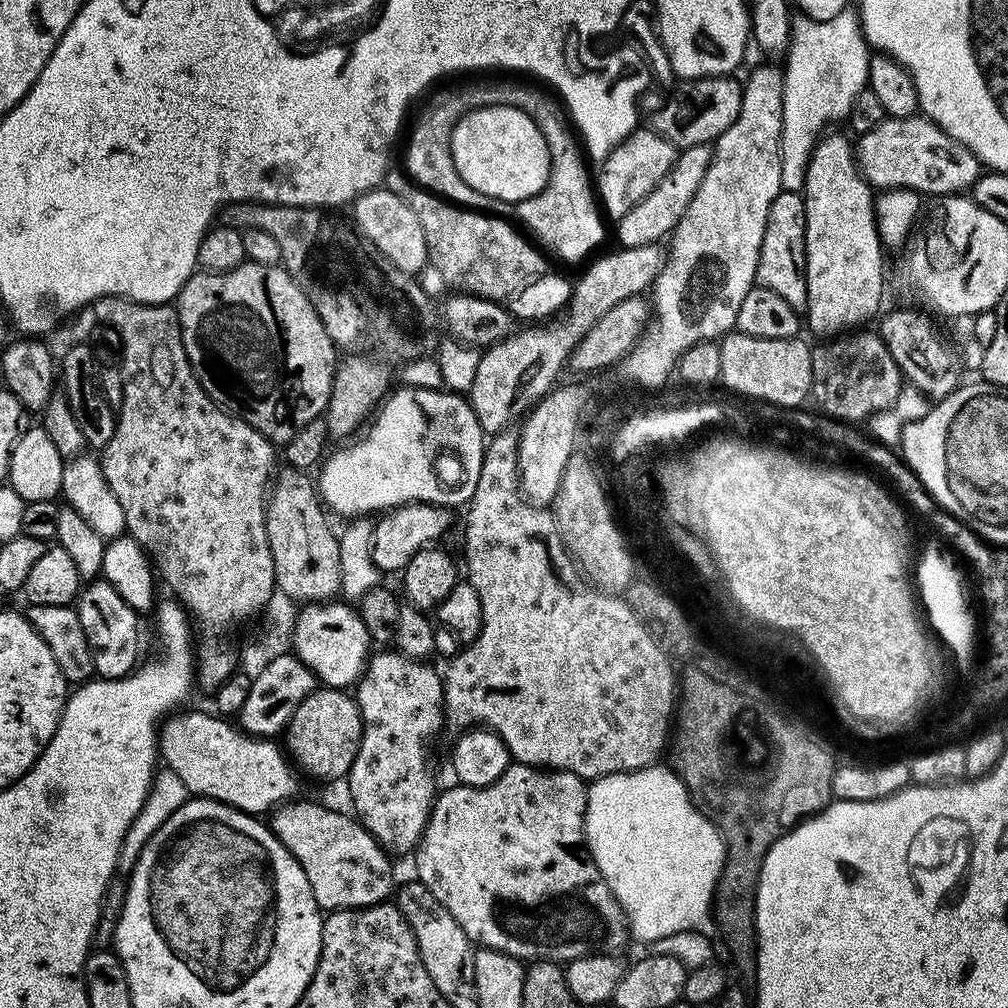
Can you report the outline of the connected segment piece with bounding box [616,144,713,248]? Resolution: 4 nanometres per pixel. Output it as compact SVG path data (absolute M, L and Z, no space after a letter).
M699 144L679 149L674 166L664 175L662 182L658 182L658 186L650 190L650 194L646 194L646 198L639 200L627 214L619 217L617 224L620 225L616 228L616 236L623 247L633 248L655 244L663 241L663 236L665 239L675 230L682 214L686 214L686 206L694 202L694 194L698 194L698 186L702 186L702 178L706 178L706 170L712 161L712 150L712 144Z

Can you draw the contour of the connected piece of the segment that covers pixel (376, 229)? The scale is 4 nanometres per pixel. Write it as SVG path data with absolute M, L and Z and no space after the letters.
M380 186L356 197L355 208L356 227L364 233L365 238L380 251L392 267L401 268L403 272L409 274L416 274L421 267L429 263L426 238L422 234L422 222L414 218L414 210L410 210L403 196L396 196L387 188Z

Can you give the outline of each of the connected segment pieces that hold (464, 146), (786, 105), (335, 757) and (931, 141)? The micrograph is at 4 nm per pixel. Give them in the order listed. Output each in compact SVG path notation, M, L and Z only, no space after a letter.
M494 102L466 113L450 129L452 164L460 180L480 196L505 200L509 206L528 200L546 186L550 174L550 150L542 130L522 110Z
M849 6L834 14L834 18L819 22L806 22L803 15L793 15L791 40L786 51L787 58L788 65L783 65L782 68L784 93L782 94L782 138L780 139L780 161L782 162L780 186L786 192L803 193L804 179L812 151L815 150L817 141L825 135L827 124L832 124L835 120L847 121L850 106L854 106L854 98L858 98L858 94L868 84L870 45L864 37L859 11Z
M320 686L305 698L298 710L294 710L286 729L286 752L301 773L304 771L320 780L343 781L358 754L363 734L364 719L355 699L339 688Z
M923 114L910 117L894 117L884 120L882 126L874 126L865 136L859 137L854 144L855 162L861 175L873 189L908 188L911 192L923 194L925 197L939 198L963 193L971 189L982 175L982 165L978 157L966 146L962 146L950 134L946 134L933 120Z

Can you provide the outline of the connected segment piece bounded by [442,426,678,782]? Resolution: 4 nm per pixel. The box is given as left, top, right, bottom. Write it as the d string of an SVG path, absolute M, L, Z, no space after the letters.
M509 426L502 432L497 432L487 441L484 449L484 461L482 462L482 474L478 474L478 486L474 486L474 494L468 499L466 511L468 513L464 516L464 556L468 559L468 576L466 576L467 583L474 586L474 590L478 590L480 595L480 605L482 606L482 626L478 638L473 644L461 647L460 653L453 658L448 664L448 669L443 669L442 679L444 681L444 710L449 717L452 716L456 720L461 720L464 726L476 725L483 726L491 731L496 732L502 738L502 742L508 747L508 755L517 764L530 764L539 766L545 770L559 770L562 772L573 772L575 776L579 776L585 782L591 782L600 779L602 776L609 776L615 772L635 772L638 768L646 768L657 763L656 760L660 756L660 751L665 751L666 745L670 740L670 725L674 720L674 709L678 704L678 680L672 677L672 664L669 653L664 653L662 649L656 645L654 637L648 633L648 628L643 619L637 613L633 612L632 608L628 605L625 597L620 594L601 594L599 591L591 590L592 592L571 592L566 585L560 581L558 573L552 569L552 564L548 561L548 548L544 544L539 544L536 541L536 528L532 525L532 520L528 517L529 509L526 507L525 501L522 499L521 493L518 491L518 469L516 466L516 459L518 458L518 450L520 449L520 434L515 427Z

